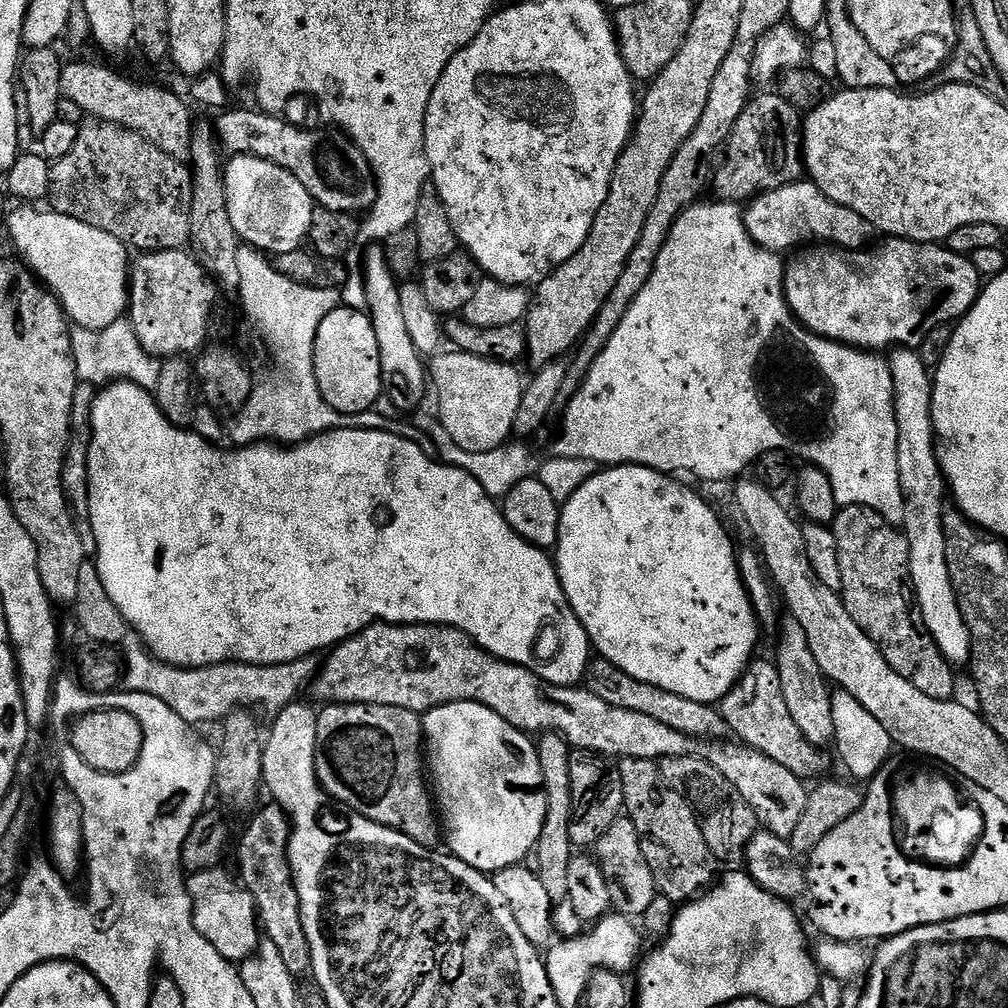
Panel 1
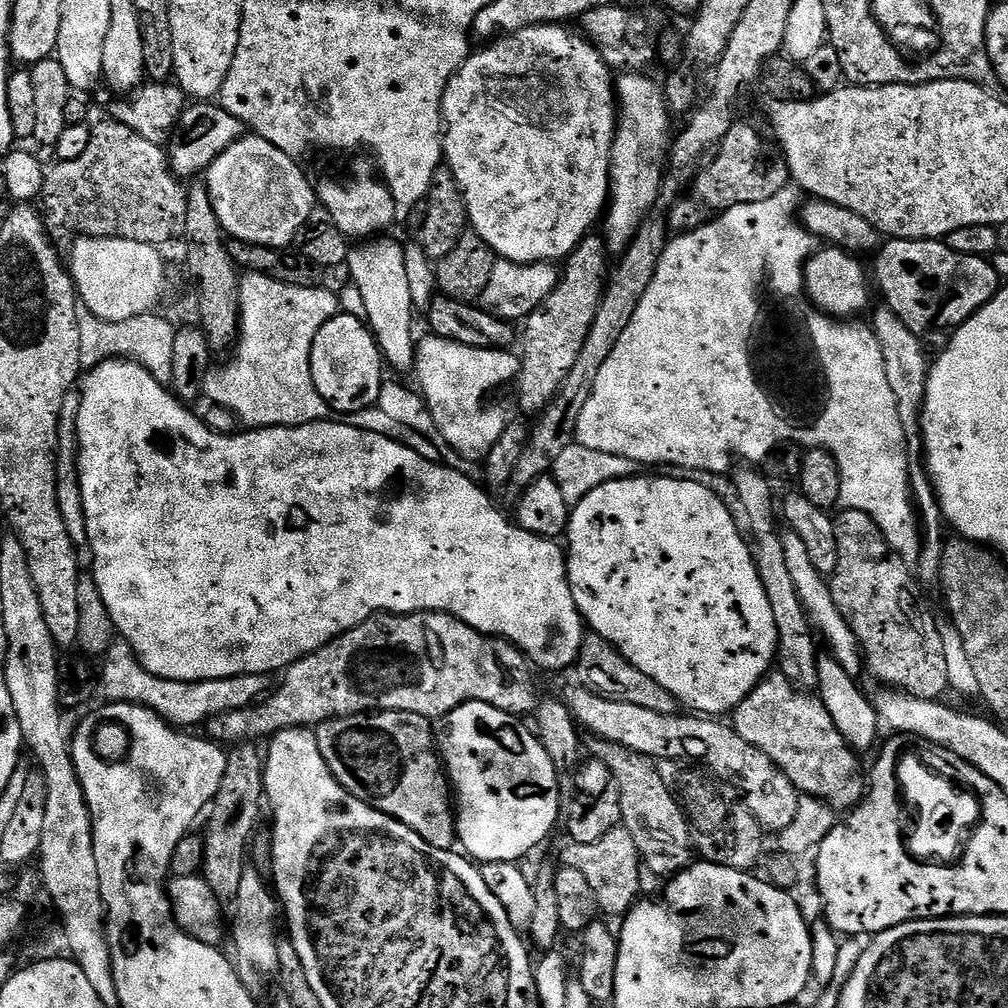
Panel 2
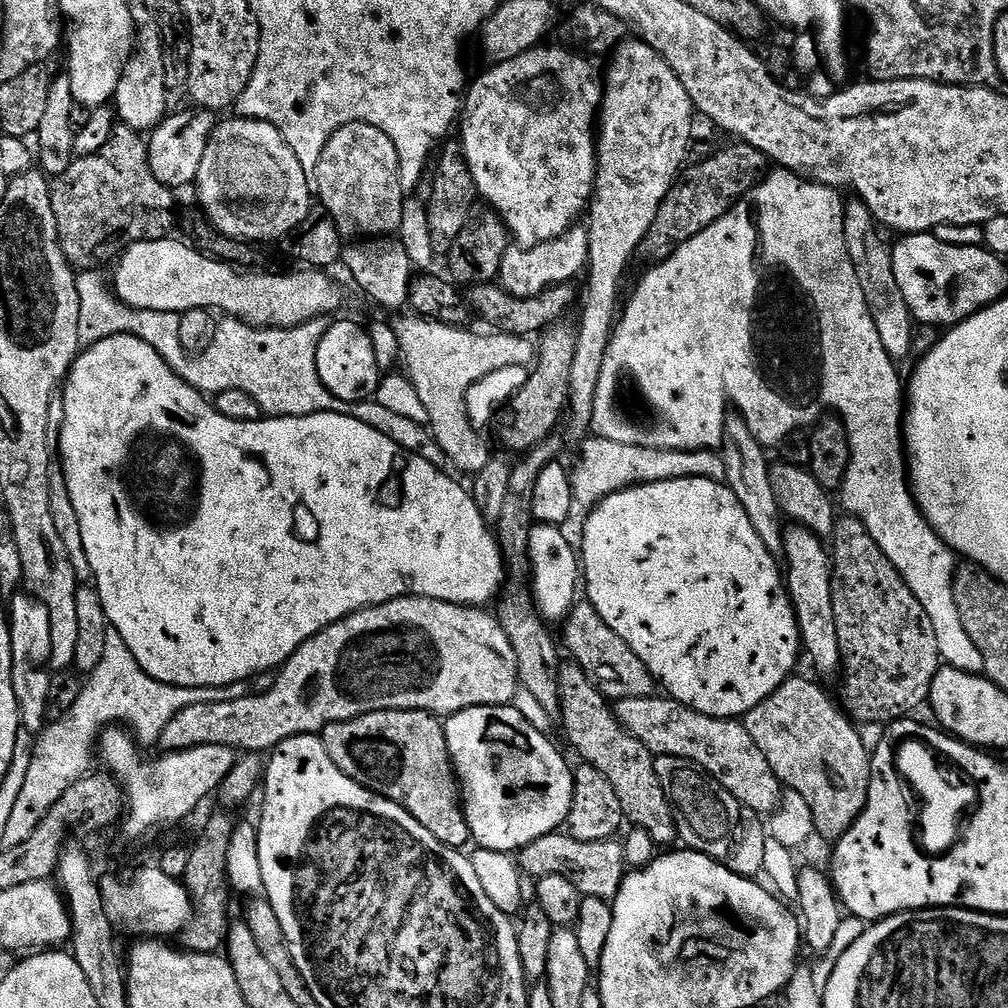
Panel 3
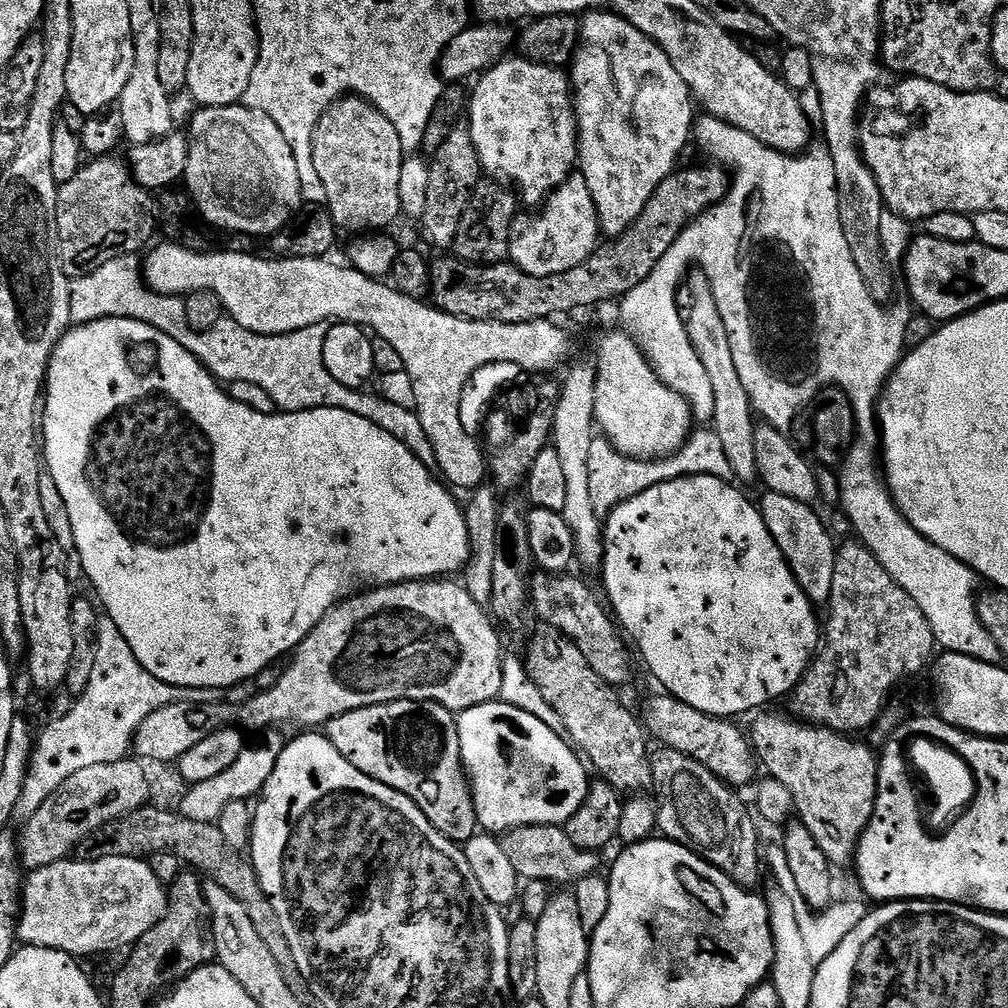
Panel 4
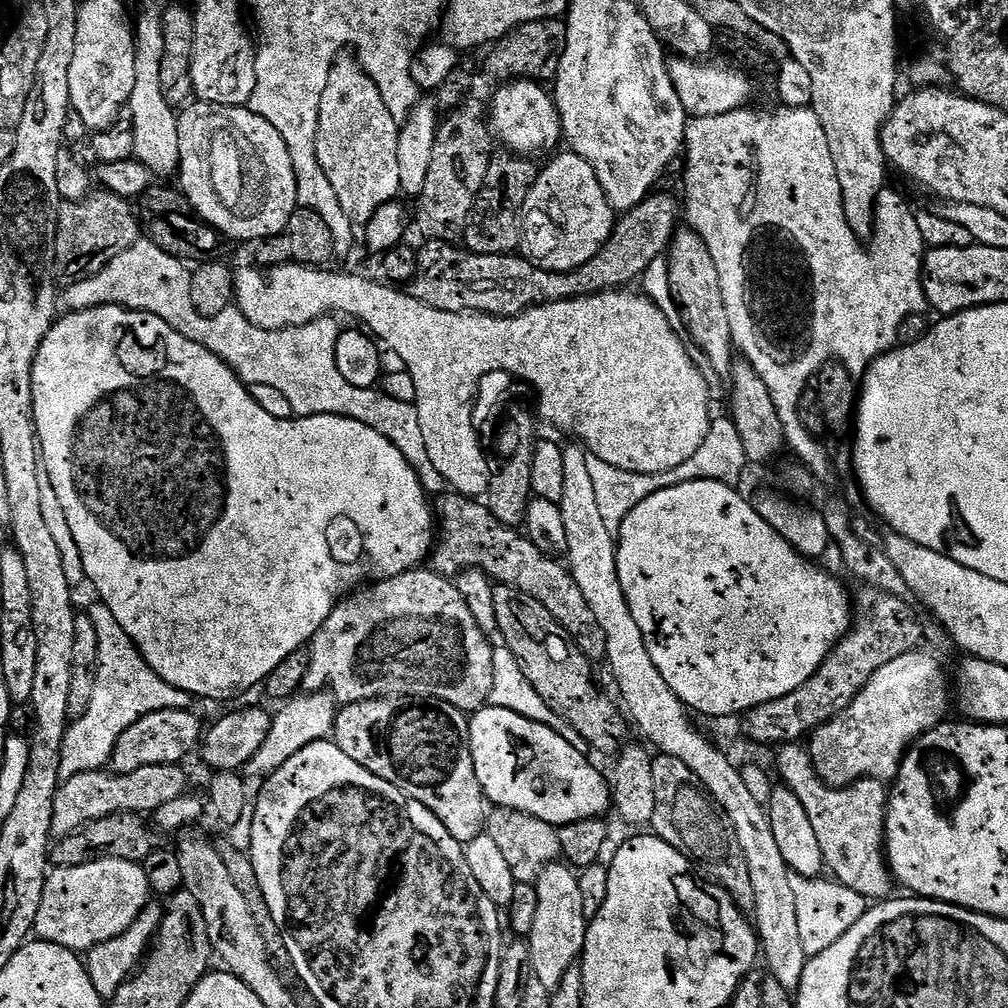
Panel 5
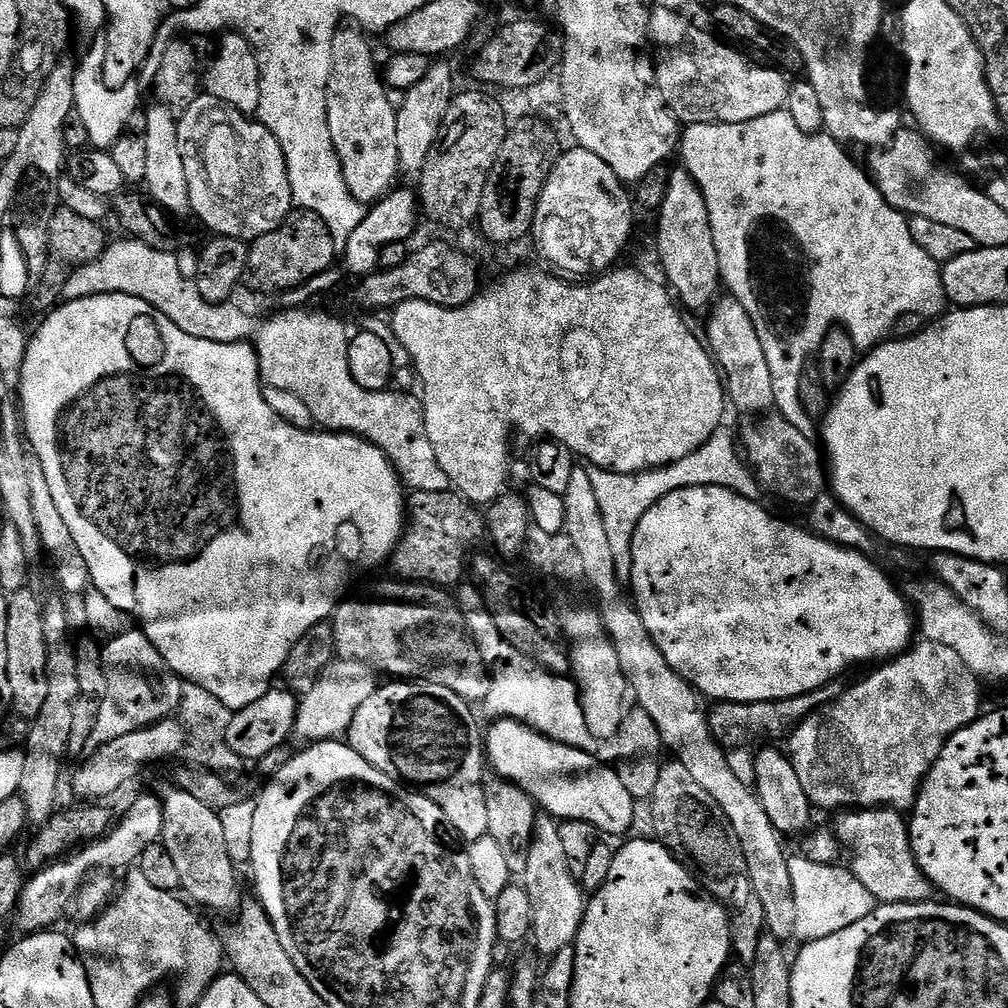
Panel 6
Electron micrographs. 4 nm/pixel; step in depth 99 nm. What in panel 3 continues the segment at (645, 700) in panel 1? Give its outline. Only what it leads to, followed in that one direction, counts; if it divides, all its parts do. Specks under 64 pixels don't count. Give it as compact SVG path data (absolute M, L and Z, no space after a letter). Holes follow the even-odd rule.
M577 603L569 612L567 620L563 621L562 628L564 628L562 644L566 652L566 647L568 647L568 652L572 655L569 657L591 678L594 686L601 694L607 696L609 701L615 702L626 698L650 698L657 695L656 679L650 674L650 670L646 670L642 658L638 658L638 654L634 654L634 650L630 650L630 646L626 646L626 642L622 642L622 638L618 638L618 634L614 634L614 630L610 630L610 626L606 626L606 622L602 620L602 614L598 614L598 610L592 604Z

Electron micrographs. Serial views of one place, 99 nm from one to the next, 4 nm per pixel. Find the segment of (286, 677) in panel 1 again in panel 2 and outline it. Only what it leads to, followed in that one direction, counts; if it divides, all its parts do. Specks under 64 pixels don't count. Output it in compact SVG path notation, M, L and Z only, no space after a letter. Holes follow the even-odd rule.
M117 639L116 643L108 647L102 657L102 663L102 692L108 695L109 701L117 704L141 704L143 708L154 710L167 724L180 730L191 729L191 724L203 725L213 716L226 714L230 710L250 708L269 691L269 677L254 674L194 682L158 678L140 665L136 651L122 639Z

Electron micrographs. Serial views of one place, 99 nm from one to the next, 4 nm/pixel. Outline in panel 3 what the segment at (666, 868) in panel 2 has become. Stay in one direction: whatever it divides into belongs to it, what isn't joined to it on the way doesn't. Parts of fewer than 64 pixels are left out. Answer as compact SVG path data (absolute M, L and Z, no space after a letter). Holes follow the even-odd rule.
M575 662L560 665L560 716L573 750L581 756L579 759L610 778L610 786L614 786L614 794L622 802L625 821L650 834L657 846L677 843L676 816L656 773L656 757L620 725L608 697L598 691Z

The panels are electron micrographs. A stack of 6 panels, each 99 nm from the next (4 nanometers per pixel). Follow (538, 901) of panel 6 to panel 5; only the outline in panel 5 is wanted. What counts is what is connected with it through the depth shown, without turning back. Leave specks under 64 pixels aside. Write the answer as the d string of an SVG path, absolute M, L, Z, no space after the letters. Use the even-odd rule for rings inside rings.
M556 861L548 864L535 883L539 902L528 941L533 975L546 992L559 987L566 970L577 963L584 950L590 920L584 914L579 882L577 873L567 863Z

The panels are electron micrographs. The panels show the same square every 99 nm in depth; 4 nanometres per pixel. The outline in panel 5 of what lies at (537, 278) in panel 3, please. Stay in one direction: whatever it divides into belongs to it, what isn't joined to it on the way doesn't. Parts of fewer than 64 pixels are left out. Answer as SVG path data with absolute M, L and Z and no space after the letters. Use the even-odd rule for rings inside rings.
M560 150L549 160L552 161L545 168L539 169L522 209L519 251L525 260L529 260L542 270L573 272L574 269L590 262L590 258L594 258L606 246L606 242L612 237L612 232L617 226L618 213L615 208L612 208L608 195L602 190L602 182L598 180L594 166L586 162L586 158L571 150Z

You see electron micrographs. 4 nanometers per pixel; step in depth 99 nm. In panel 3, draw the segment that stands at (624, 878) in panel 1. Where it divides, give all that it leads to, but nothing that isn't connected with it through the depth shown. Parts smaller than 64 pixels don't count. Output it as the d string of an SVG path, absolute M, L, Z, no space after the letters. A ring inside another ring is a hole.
M557 830L530 842L518 853L518 863L529 877L539 878L558 874L570 878L583 896L593 896L609 902L615 900L626 875L624 846L619 839L602 842L578 842L578 838Z

